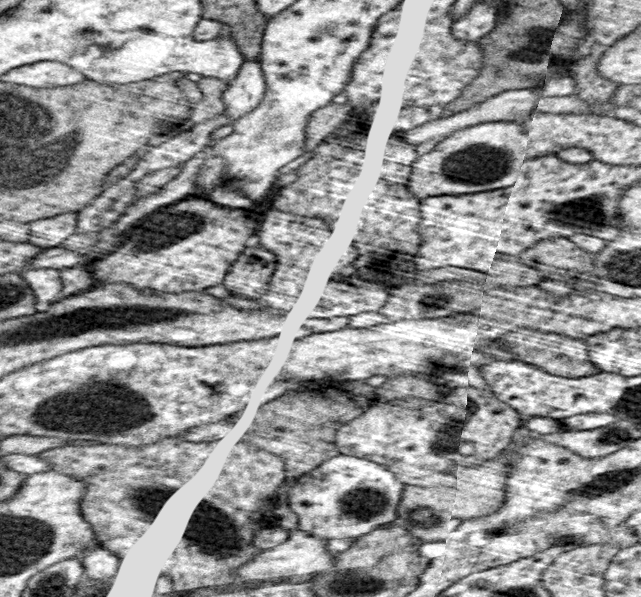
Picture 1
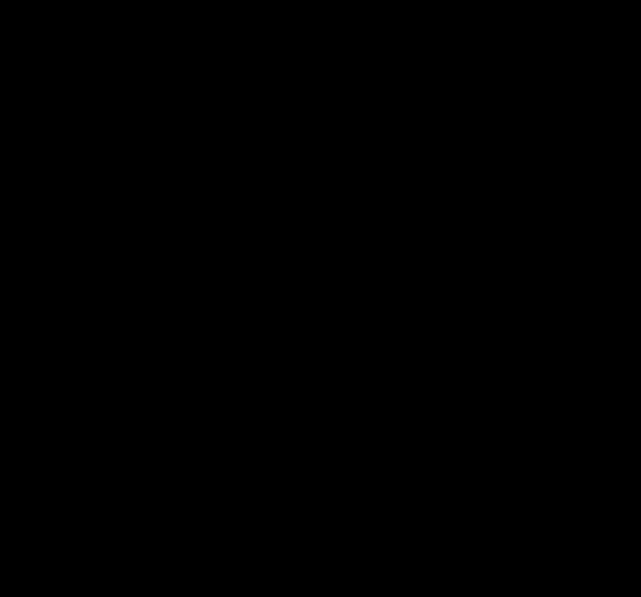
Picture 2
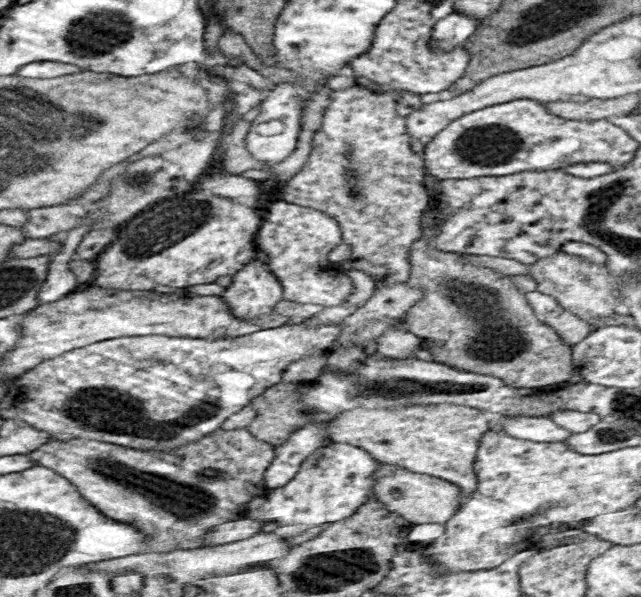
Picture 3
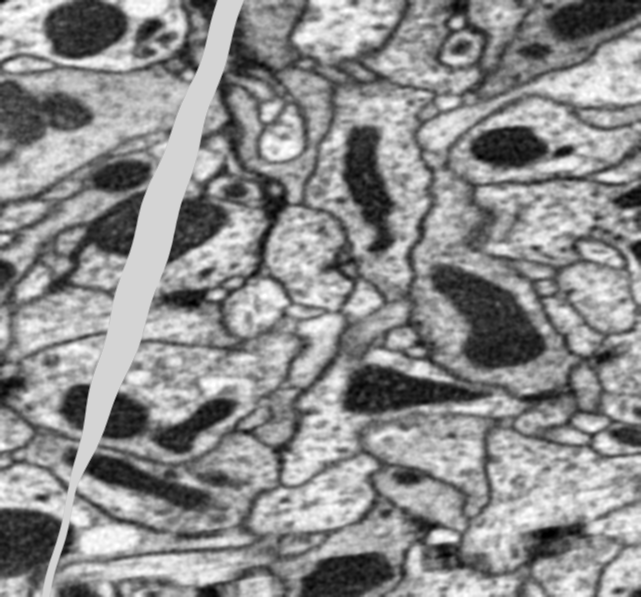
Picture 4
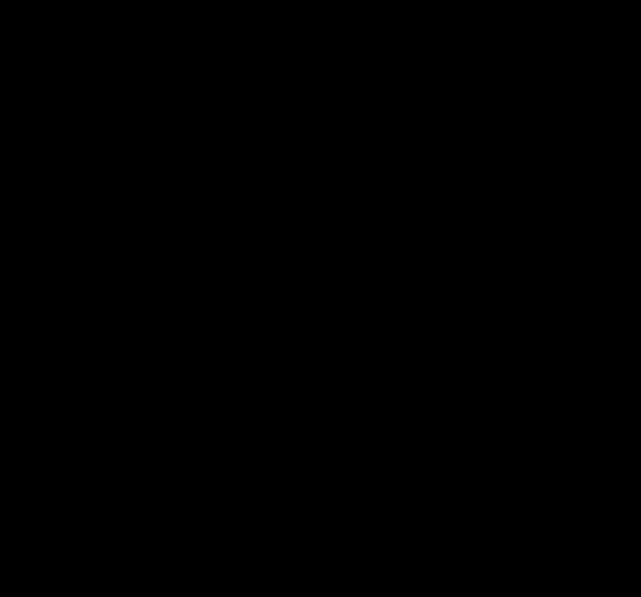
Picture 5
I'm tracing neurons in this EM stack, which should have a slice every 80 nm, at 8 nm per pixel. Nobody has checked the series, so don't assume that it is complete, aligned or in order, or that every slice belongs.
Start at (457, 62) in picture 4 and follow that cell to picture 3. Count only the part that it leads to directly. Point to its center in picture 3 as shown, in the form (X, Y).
(451, 31)

